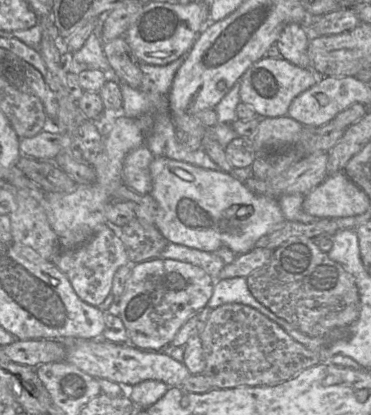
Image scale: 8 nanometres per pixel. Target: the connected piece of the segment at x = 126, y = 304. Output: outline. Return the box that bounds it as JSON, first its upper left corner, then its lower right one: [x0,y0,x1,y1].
[119,258,214,351]

